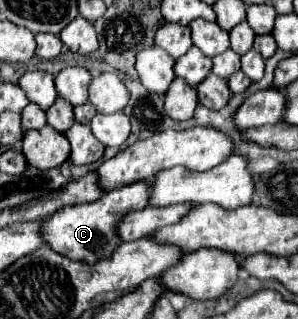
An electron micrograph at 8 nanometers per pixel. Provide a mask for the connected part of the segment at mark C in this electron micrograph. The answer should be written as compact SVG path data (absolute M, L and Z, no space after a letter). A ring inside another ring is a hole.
M135 182L129 186L121 186L115 190L109 190L103 194L99 200L89 202L89 204L77 204L77 206L67 206L53 216L49 216L43 222L43 240L47 246L67 258L95 264L101 258L111 256L111 250L119 246L119 238L115 234L115 224L127 214L135 210L143 210L147 206L147 198L151 194L151 188L147 182Z

